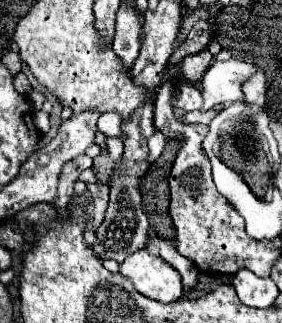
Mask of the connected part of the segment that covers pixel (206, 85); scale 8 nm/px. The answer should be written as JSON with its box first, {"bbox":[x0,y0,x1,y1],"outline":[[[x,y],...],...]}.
{"bbox":[200,59,258,111],"outline":[[[238,59],[214,61],[202,77],[202,107],[200,111],[214,109],[218,105],[228,105],[236,101],[244,101],[242,83],[256,71],[258,67],[252,63],[244,63]]]}

